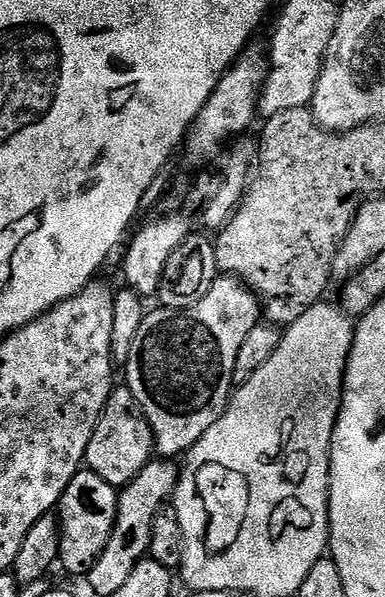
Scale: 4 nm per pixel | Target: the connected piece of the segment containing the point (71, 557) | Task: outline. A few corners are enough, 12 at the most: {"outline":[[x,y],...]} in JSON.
{"outline":[[81,469],[57,508],[58,566],[93,569],[119,491]]}

